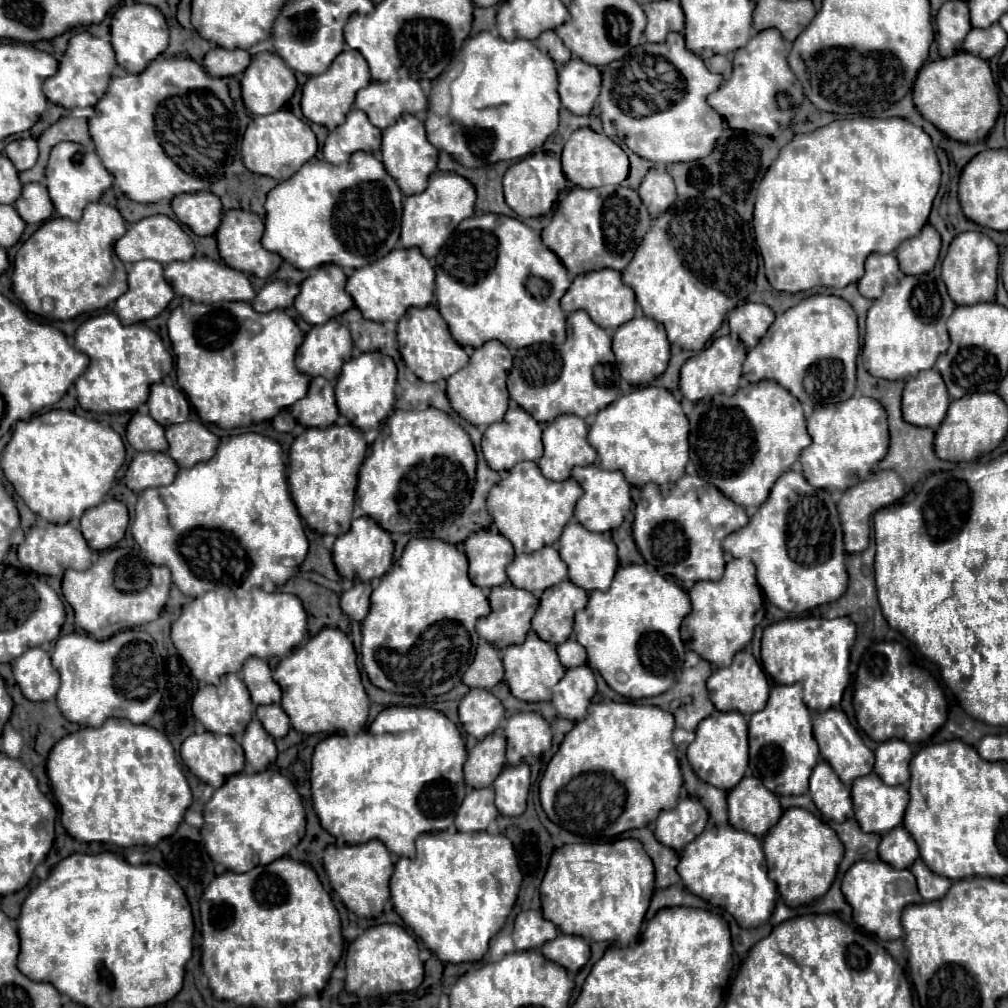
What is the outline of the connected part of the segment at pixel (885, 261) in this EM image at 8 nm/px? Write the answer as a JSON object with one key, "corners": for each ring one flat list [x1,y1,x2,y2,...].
{"corners":[[871,253,865,261,865,275,857,283,859,293,867,299,879,299,887,281,897,275,899,275,899,263,893,253,889,255]]}

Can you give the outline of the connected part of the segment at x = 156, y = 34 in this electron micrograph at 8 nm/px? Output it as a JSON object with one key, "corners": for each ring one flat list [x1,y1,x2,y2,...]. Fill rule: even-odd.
{"corners":[[133,3,123,5,115,11,111,21,111,45,117,57,117,63,129,71,129,73,141,73,149,61,153,61,157,55,161,55,167,49,169,43,169,29,163,13,153,5]]}

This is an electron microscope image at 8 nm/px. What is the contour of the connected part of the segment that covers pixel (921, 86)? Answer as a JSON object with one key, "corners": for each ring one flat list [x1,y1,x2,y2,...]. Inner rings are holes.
{"corners":[[959,51,953,57,925,63,913,85,917,111,947,137,963,143,983,141,999,117,999,95,985,59]]}

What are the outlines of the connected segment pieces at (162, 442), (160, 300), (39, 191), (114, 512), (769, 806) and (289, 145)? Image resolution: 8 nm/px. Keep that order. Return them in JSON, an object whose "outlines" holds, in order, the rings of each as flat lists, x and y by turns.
{"outlines":[[[135,413,127,425,127,441,135,451,167,451,165,429,149,415]],[[137,261,129,271,129,289,115,301,115,313,123,325,157,317,173,299,169,283,163,279,163,265,157,261]],[[43,183,23,185,21,197,13,203,25,223,43,223,53,215,53,203]],[[103,501,97,507,91,507,81,517,81,533,87,545,95,551,109,549,117,545,129,525,127,507,121,501]],[[743,777,727,793,727,813,729,823,761,839,781,817,783,809,779,797,763,787,755,777]],[[279,109,271,115,255,117,247,125,245,135,243,135,243,143,241,143,243,165,251,173,269,175,277,181,285,181,291,175,295,175,295,171,299,171,301,165,305,165,309,159,313,159,315,153,317,153,315,133,311,131,311,127,305,121,297,119,287,109]]]}

